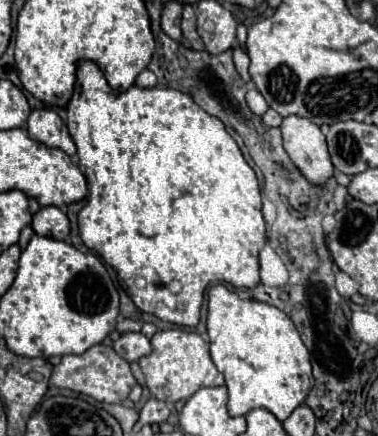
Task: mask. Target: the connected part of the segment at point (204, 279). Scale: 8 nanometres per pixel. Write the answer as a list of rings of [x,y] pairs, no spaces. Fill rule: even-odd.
[[[79,61],[77,65],[77,81],[73,95],[67,103],[67,127],[69,133],[75,141],[79,165],[83,167],[83,173],[87,177],[89,185],[89,197],[87,205],[79,211],[79,233],[83,243],[95,251],[107,265],[111,265],[117,271],[117,277],[123,281],[127,295],[133,299],[133,303],[161,321],[169,321],[175,325],[185,325],[185,327],[195,327],[199,323],[199,309],[203,301],[203,293],[209,283],[215,281],[227,281],[233,287],[255,287],[259,283],[259,249],[265,245],[265,221],[261,215],[261,191],[259,183],[255,177],[255,171],[247,165],[243,159],[237,143],[233,137],[225,131],[223,123],[205,113],[189,95],[169,89],[169,87],[147,87],[141,89],[137,85],[131,85],[127,91],[119,93],[109,87],[107,79],[103,77],[101,69],[93,61]],[[181,301],[185,305],[185,311],[179,313],[175,303]]]

